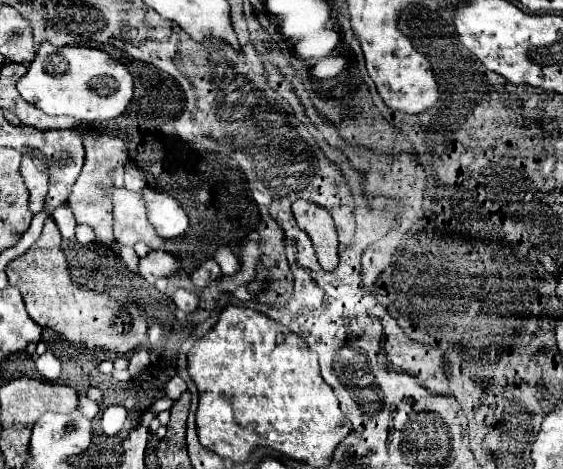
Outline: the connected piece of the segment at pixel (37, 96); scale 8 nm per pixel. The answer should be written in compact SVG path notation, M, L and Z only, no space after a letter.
M47 40L37 46L27 74L21 76L17 84L23 100L35 104L45 114L75 116L91 124L121 116L133 98L133 76L123 62L113 60L103 50L85 46L57 48Z

